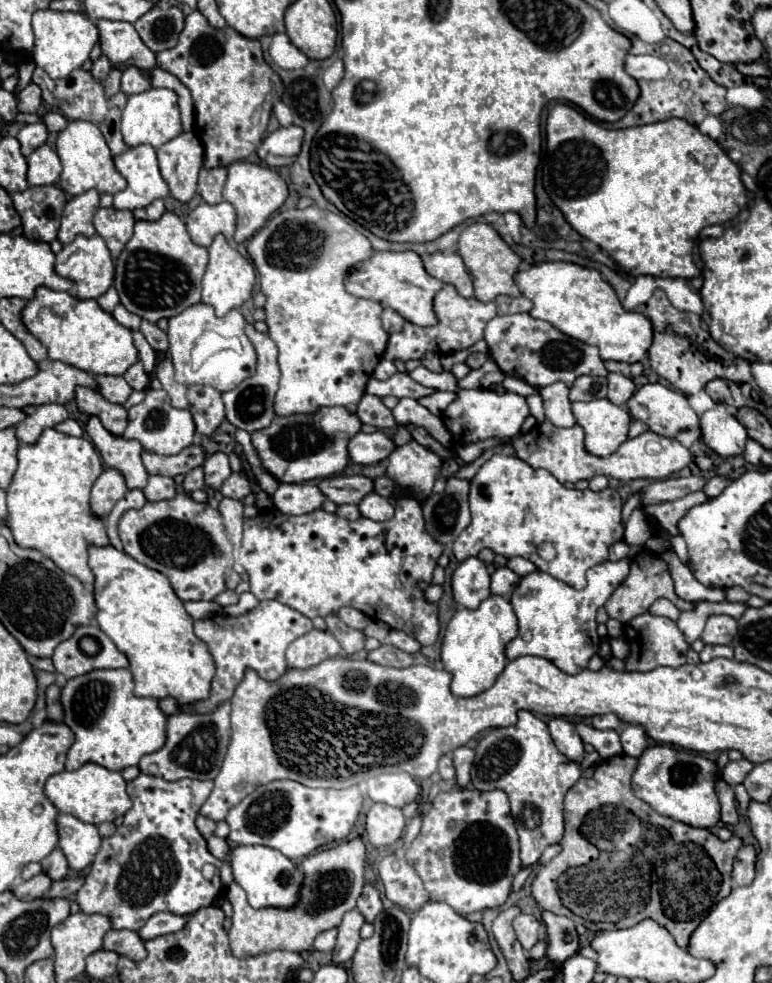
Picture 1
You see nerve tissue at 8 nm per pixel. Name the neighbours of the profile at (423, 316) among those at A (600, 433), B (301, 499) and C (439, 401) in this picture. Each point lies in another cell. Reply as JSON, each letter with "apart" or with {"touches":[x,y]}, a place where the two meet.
{"A":"apart","B":"apart","C":"apart"}

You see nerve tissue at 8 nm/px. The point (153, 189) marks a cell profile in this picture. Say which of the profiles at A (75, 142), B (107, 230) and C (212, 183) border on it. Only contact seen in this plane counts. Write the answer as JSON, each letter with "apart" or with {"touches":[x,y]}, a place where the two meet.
{"A":{"touches":[121,175]},"B":{"touches":[122,209]},"C":"apart"}

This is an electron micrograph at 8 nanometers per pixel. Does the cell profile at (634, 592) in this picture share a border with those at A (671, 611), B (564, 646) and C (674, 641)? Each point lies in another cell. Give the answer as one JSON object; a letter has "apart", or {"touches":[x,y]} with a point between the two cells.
{"A":{"touches":[667,599]},"B":{"touches":[619,584]},"C":{"touches":[636,615]}}

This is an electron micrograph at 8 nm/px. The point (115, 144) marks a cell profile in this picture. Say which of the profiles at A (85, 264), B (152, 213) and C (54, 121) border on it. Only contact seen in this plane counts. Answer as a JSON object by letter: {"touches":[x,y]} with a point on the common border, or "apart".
{"A":"apart","B":"apart","C":{"touches":[60,112]}}

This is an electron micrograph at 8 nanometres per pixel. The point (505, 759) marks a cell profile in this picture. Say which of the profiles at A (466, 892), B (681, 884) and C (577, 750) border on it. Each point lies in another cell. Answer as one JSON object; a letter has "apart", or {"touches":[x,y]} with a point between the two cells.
{"A":{"touches":[510,814]},"B":{"touches":[563,808]},"C":{"touches":[557,748]}}

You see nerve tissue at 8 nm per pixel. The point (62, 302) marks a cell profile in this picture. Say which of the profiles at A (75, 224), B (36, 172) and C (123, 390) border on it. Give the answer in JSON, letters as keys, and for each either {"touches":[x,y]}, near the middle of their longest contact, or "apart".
{"A":"apart","B":"apart","C":{"touches":[108,374]}}

